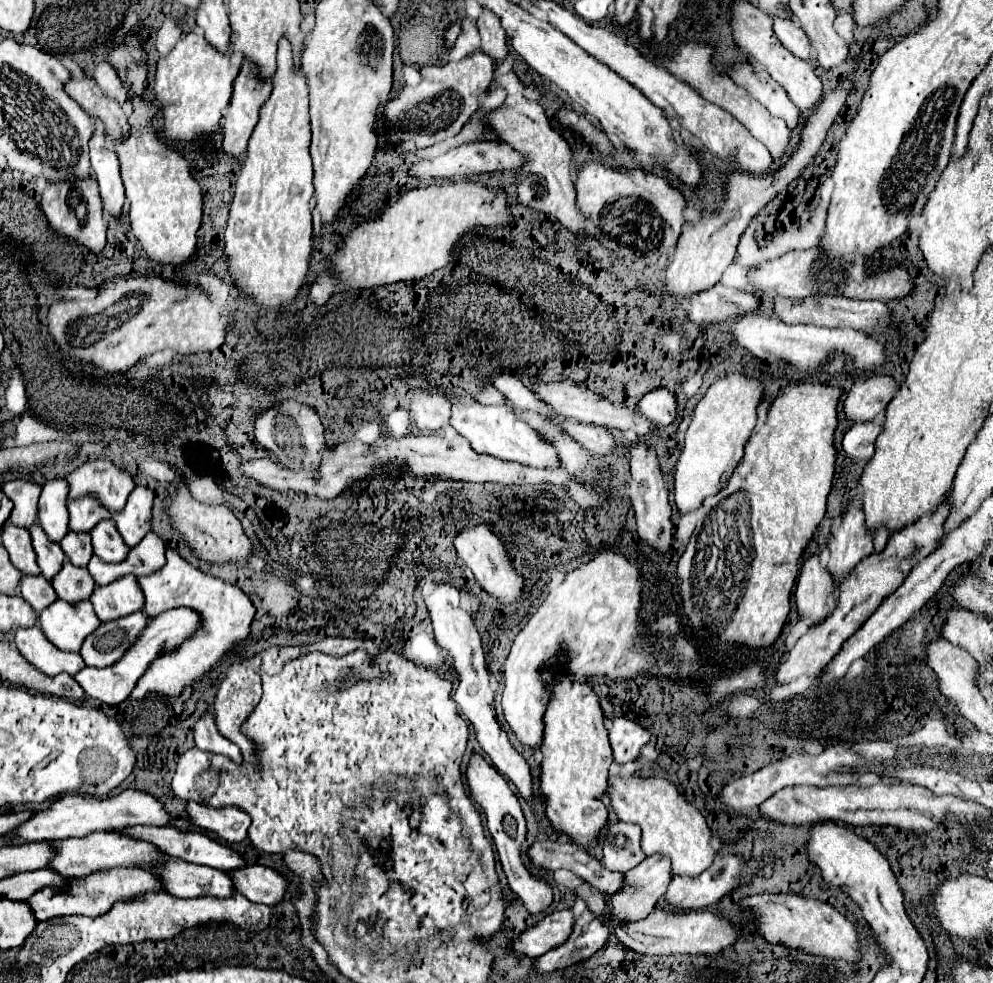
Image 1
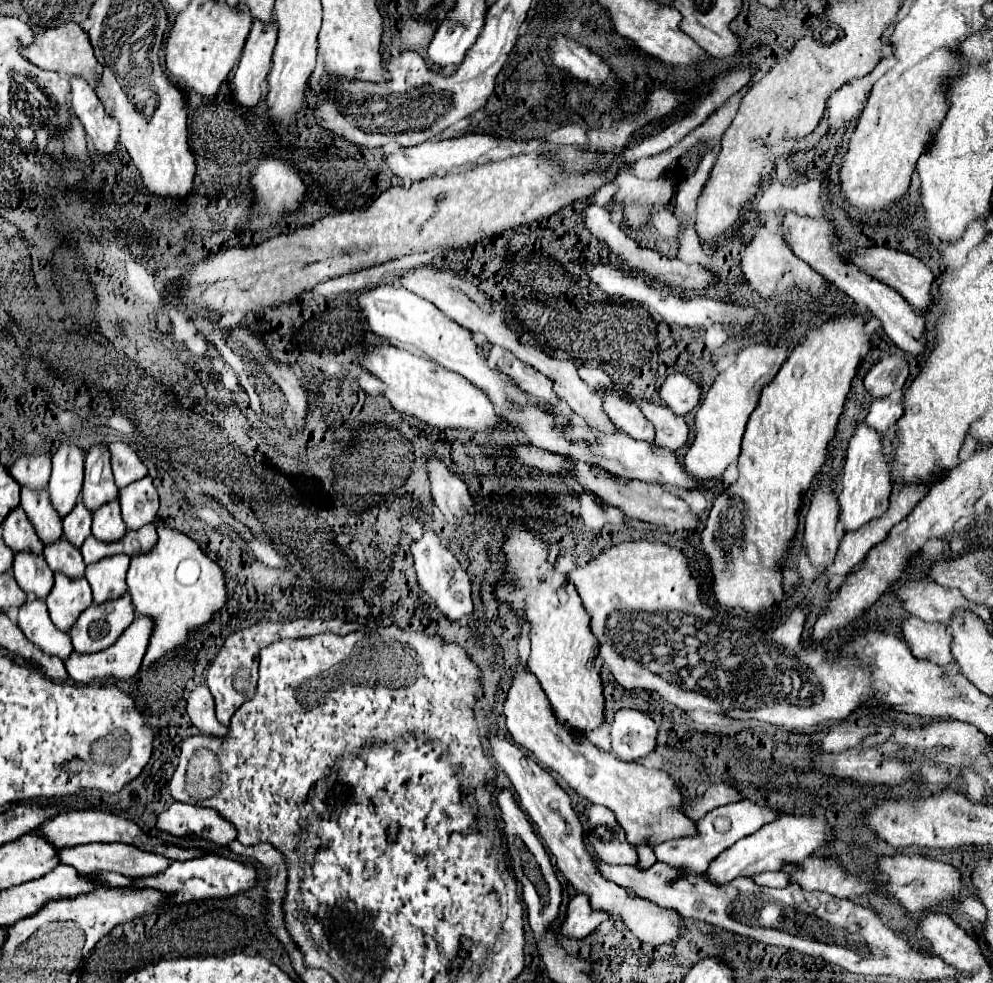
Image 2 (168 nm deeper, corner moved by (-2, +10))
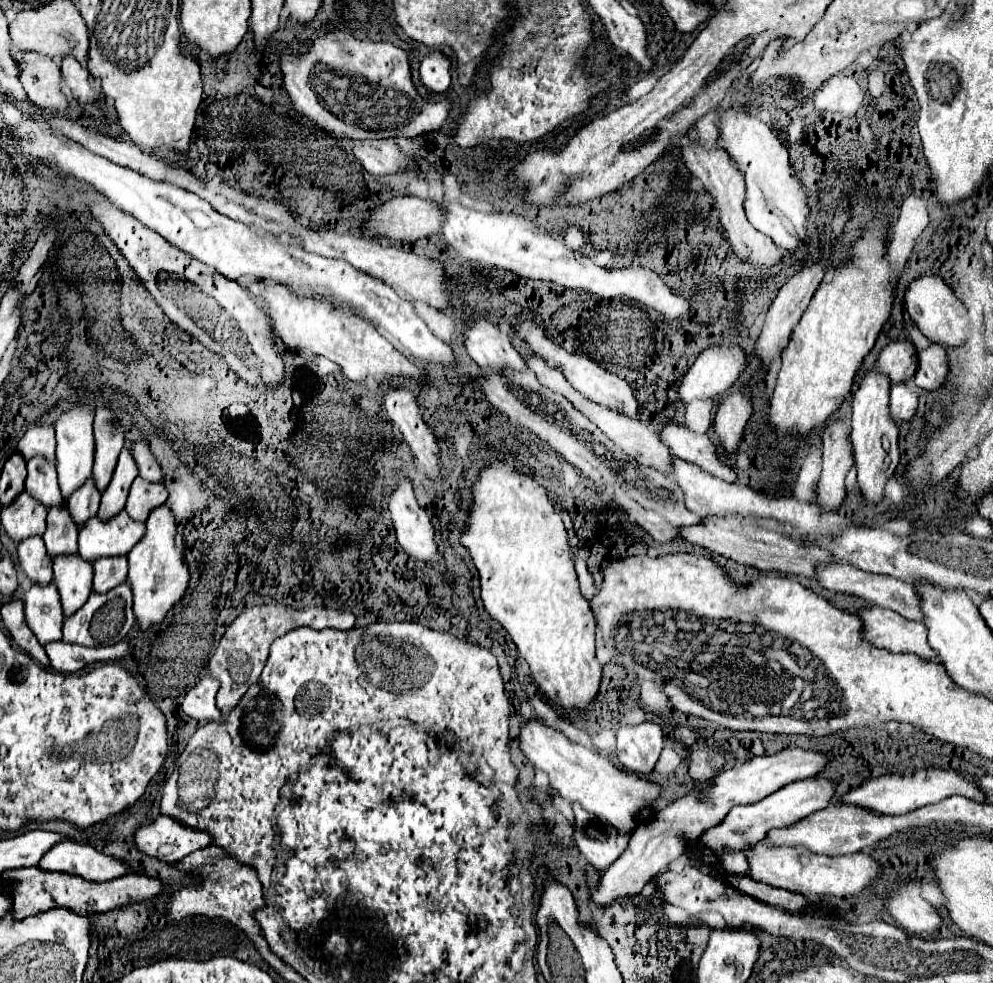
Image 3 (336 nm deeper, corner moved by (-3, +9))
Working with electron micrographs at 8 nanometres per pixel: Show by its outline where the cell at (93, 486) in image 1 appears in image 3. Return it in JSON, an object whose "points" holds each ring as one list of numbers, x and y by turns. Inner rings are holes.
{"points":[[134,443,134,445,130,447,130,451,132,451,132,457,134,457,134,461,136,461,138,475,140,475,142,479,146,479,146,481,162,481,162,471,160,471,156,459,152,457,152,453,150,453,150,449,148,449,146,445]]}

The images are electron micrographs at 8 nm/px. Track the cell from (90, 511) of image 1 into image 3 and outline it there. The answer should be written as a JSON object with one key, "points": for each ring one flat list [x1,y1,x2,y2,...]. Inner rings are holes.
{"points":[[98,409,94,415,94,467,92,467,92,481,96,489,102,493,114,473,118,455,124,447,124,433,120,427,112,425,114,415,106,409]]}

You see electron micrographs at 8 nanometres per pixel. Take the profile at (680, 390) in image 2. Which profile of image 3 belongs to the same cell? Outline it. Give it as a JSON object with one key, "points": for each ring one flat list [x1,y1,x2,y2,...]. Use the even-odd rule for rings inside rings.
{"points":[[708,347,680,377,678,395,684,403,722,395,746,367,746,353,738,347]]}

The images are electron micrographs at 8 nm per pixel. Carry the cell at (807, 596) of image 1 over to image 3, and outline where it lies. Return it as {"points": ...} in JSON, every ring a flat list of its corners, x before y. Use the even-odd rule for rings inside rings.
{"points":[[834,421,822,435,822,475,816,487,816,503,824,513,838,513,844,499,844,479,852,467,852,447,848,443,848,423]]}

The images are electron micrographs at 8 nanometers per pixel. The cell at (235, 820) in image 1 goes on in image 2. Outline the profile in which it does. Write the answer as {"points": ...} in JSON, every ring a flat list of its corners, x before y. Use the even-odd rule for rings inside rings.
{"points":[[173,802,161,812,155,828,171,836,199,836,221,846,235,840,235,826,215,814,215,810,183,802]]}

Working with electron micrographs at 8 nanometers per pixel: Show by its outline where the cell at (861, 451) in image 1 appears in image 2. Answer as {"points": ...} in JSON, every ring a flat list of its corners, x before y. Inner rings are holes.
{"points":[[891,396,887,398,877,398,871,404,871,410,865,418,865,422,875,428,879,434,885,434,885,430,895,424,903,416,903,404,899,400,893,400]]}

